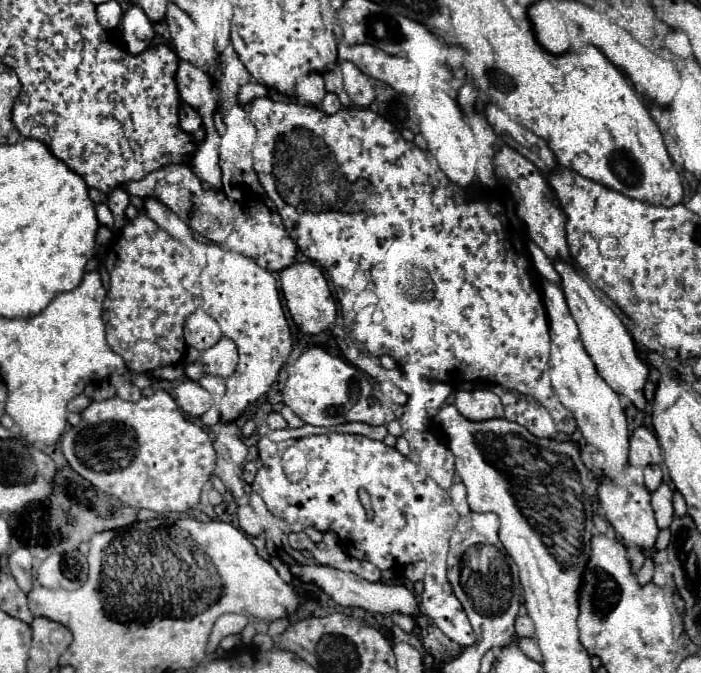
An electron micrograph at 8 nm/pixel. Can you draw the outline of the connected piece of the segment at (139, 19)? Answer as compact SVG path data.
M135 4L123 14L121 28L123 28L125 48L131 54L141 54L143 50L147 50L147 46L151 44L151 40L155 36L153 24L145 16L143 8L141 6L135 6Z

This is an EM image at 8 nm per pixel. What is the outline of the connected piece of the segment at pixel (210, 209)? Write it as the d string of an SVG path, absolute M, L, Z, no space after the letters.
M169 164L155 172L149 172L143 180L131 182L123 186L131 196L147 198L153 196L161 200L165 206L169 206L193 232L201 234L213 244L221 244L227 240L231 228L233 228L233 210L227 200L227 196L221 190L203 188L203 182L193 174L193 170L185 164Z

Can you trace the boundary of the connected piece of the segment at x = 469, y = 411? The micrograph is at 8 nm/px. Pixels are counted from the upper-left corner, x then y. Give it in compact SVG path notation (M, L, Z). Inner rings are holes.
M459 390L455 392L455 408L469 420L503 418L503 404L489 390Z

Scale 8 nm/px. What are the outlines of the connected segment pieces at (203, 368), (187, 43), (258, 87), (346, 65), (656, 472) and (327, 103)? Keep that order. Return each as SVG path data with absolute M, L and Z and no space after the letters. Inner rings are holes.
M221 338L215 346L203 350L201 360L189 364L185 376L191 380L199 380L203 374L217 374L217 376L231 376L237 364L237 346L229 338Z
M169 4L165 22L169 26L171 42L173 42L173 48L175 48L177 56L181 60L185 60L185 62L193 62L195 64L199 60L199 52L195 48L195 40L197 40L195 22L189 18L189 14L185 14L175 4Z
M249 82L245 86L241 86L239 94L237 94L237 104L239 106L245 106L249 104L253 98L259 98L259 96L267 96L267 88L263 84L257 84L257 82Z
M341 62L339 68L343 72L345 92L349 94L351 102L355 106L369 106L375 100L375 90L373 90L369 78L353 62Z
M655 464L655 466L647 466L645 468L645 488L649 492L655 492L659 486L661 486L661 466Z
M327 94L327 96L323 98L323 102L321 102L319 108L321 108L325 114L335 114L335 112L341 108L337 94Z

